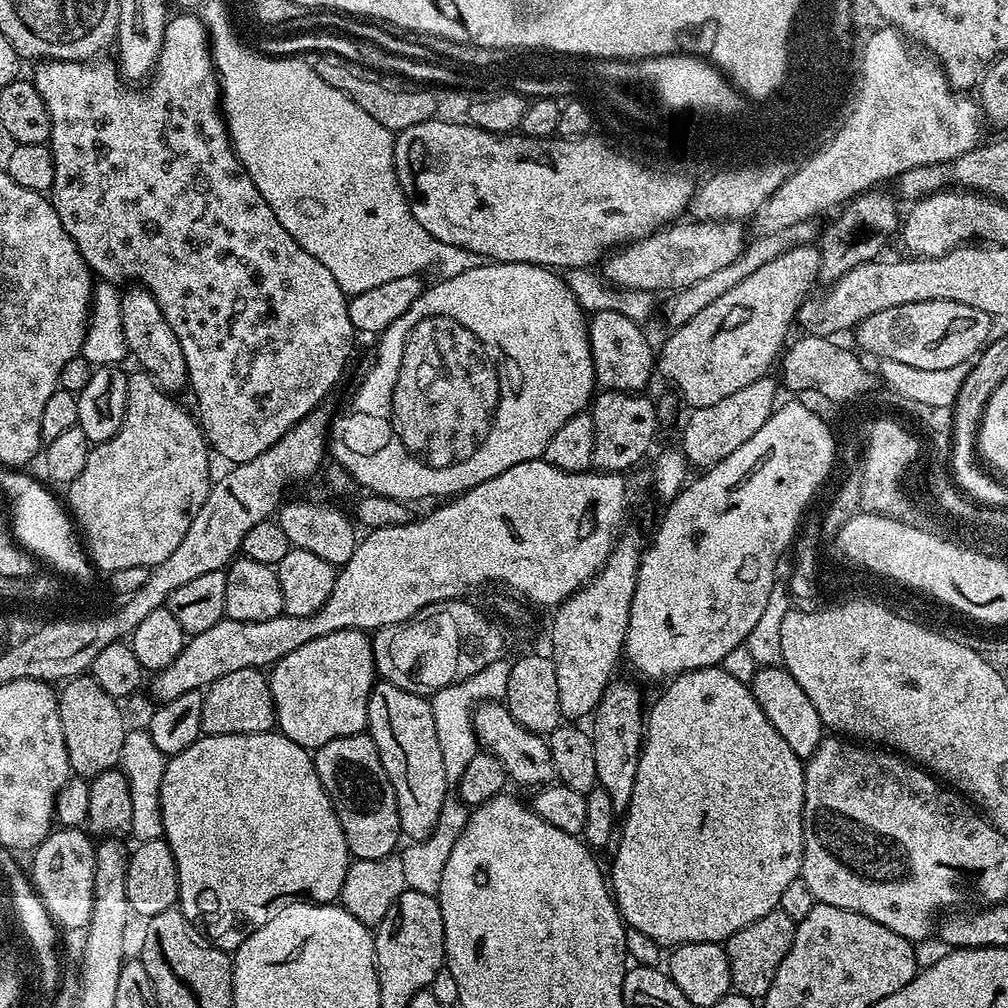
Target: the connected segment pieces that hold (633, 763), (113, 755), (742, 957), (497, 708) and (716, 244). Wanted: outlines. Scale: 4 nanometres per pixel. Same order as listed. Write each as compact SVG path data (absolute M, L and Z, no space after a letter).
M613 679L591 717L590 735L594 742L594 763L598 770L597 785L610 794L614 810L627 813L628 803L634 794L634 778L638 774L640 749L644 746L646 731L646 700L636 684L628 680Z
M85 674L67 681L59 689L58 699L60 701L60 717L62 718L62 734L66 738L69 769L77 776L91 778L117 767L126 731L124 716L120 713L119 706L116 705L119 704L117 697L106 694L106 690L102 690L102 686L98 686L98 682L94 682L91 675Z
M777 910L758 918L758 922L750 922L750 926L742 926L742 930L738 930L726 941L732 992L735 995L759 1001L766 990L770 990L770 982L774 982L778 966L782 966L782 958L786 958L786 950L790 950L794 942L796 926L797 921Z
M503 702L481 704L472 716L472 724L479 743L502 762L513 785L525 784L526 787L532 788L531 790L536 790L556 780L554 758L550 756L547 739L514 722L514 714L510 714L507 704Z
M702 220L687 222L688 224L680 223L684 222L676 222L671 226L665 226L659 232L652 233L651 236L644 236L640 240L635 240L633 244L613 251L603 261L603 279L618 288L646 290L656 294L659 293L659 288L675 290L686 286L694 286L694 282L722 270L722 266L730 266L730 262L734 262L744 252L746 247L746 239L744 240L745 225L739 220Z

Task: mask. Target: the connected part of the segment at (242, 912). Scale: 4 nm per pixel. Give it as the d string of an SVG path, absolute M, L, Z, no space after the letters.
M279 731L230 734L229 736L201 735L200 739L194 741L190 747L167 761L165 774L162 775L161 814L164 827L163 839L167 840L170 850L174 854L174 866L178 870L180 912L218 948L235 950L250 935L252 929L266 926L277 902L284 902L289 898L299 898L301 901L313 904L330 904L339 901L342 882L346 882L346 870L350 863L346 834L338 822L338 814L334 810L322 782L318 778L316 762L310 755L309 749L290 742L290 738L281 736Z

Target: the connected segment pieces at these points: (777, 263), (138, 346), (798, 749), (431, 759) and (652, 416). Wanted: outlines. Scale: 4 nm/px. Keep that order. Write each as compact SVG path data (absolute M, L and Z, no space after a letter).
M816 246L791 248L789 252L784 252L778 258L766 262L766 266L758 266L758 270L750 274L750 278L742 278L742 282L738 282L734 290L726 290L722 298L710 302L706 310L694 314L690 322L675 329L671 333L672 337L661 348L659 345L659 375L661 372L677 388L675 391L679 399L683 403L685 400L689 409L714 406L714 402L722 402L722 398L742 390L742 386L750 386L758 378L769 375L768 367L772 363L772 367L777 363L789 339L788 331L796 324L796 311L802 307L805 300L809 299L813 291L812 283L817 283L819 274L820 250Z
M128 286L121 291L120 305L122 306L122 334L126 334L126 346L133 357L136 355L136 360L140 363L137 365L147 372L148 377L164 392L180 394L183 388L185 391L189 387L186 358L154 294L139 286Z
M760 666L755 669L750 687L758 706L762 706L762 714L770 718L770 726L782 734L786 746L794 750L794 754L802 761L808 761L818 750L821 740L826 735L826 729L818 710L814 710L814 702L810 702L806 690L794 682L794 678L783 666Z
M377 682L370 694L366 729L374 746L378 746L382 766L394 786L401 833L412 842L427 839L435 830L444 797L450 792L431 703L422 697L420 692L407 692L393 684Z
M604 390L591 401L590 411L594 422L593 469L624 474L627 473L627 468L634 467L647 454L648 447L656 436L658 421L656 404L648 401L646 397L647 395L635 392Z

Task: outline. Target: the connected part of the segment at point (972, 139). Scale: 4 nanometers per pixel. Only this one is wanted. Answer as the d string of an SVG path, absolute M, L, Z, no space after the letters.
M883 26L868 41L864 44L864 61L860 64L860 72L864 77L860 80L860 97L856 100L856 109L848 116L848 121L841 126L836 132L836 137L825 146L821 152L816 152L796 173L785 175L784 180L778 186L778 190L774 190L774 194L770 197L765 204L756 212L754 217L754 223L760 227L761 233L767 234L770 232L781 232L786 230L790 226L794 226L796 222L802 222L803 220L817 219L821 214L819 212L828 212L839 209L841 206L853 200L856 196L861 196L864 192L871 192L880 184L883 180L895 181L901 174L911 168L917 168L918 166L930 166L931 164L944 164L948 160L958 158L962 154L966 154L971 148L977 147L981 143L982 137L980 137L980 120L982 121L982 109L975 99L972 100L971 95L965 94L963 91L954 91L951 82L948 81L948 76L944 73L943 67L935 59L927 58L928 60L919 60L910 47L909 41L905 39L903 35L895 27Z

